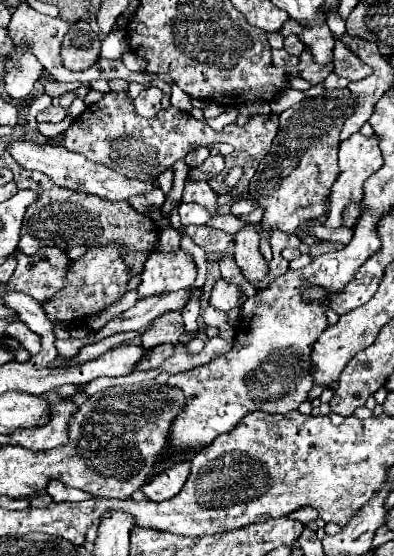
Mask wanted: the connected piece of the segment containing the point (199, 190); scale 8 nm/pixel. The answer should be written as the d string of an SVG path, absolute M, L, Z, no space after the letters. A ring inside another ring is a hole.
M191 177L185 179L185 189L183 189L181 199L199 203L207 209L215 209L215 205L217 205L217 195L211 191L209 183L207 181L197 181L197 179L191 179Z

